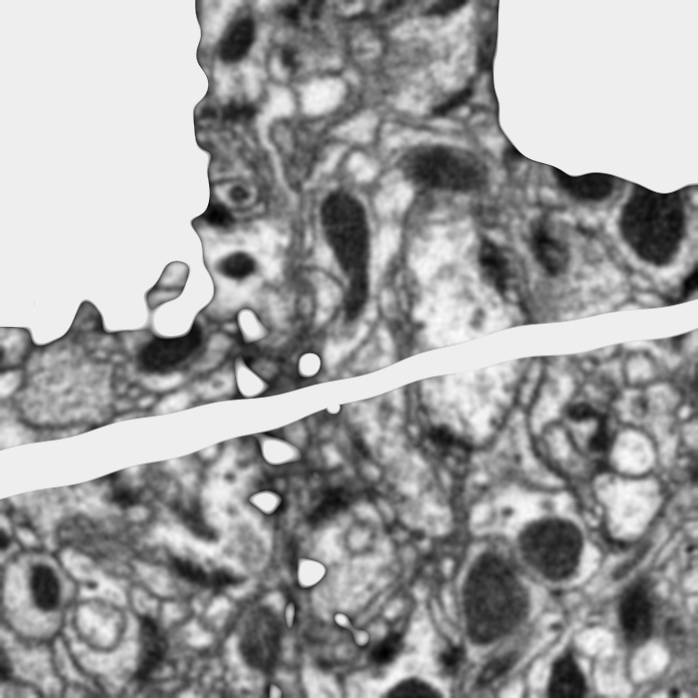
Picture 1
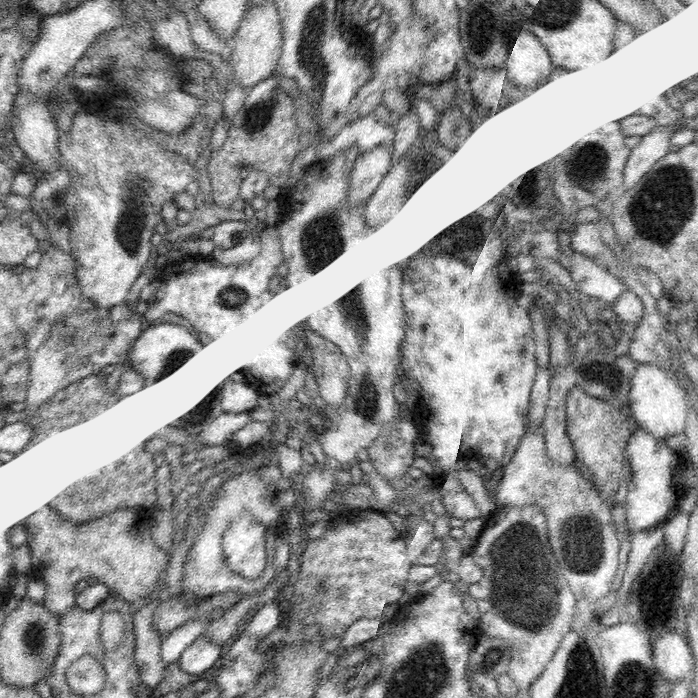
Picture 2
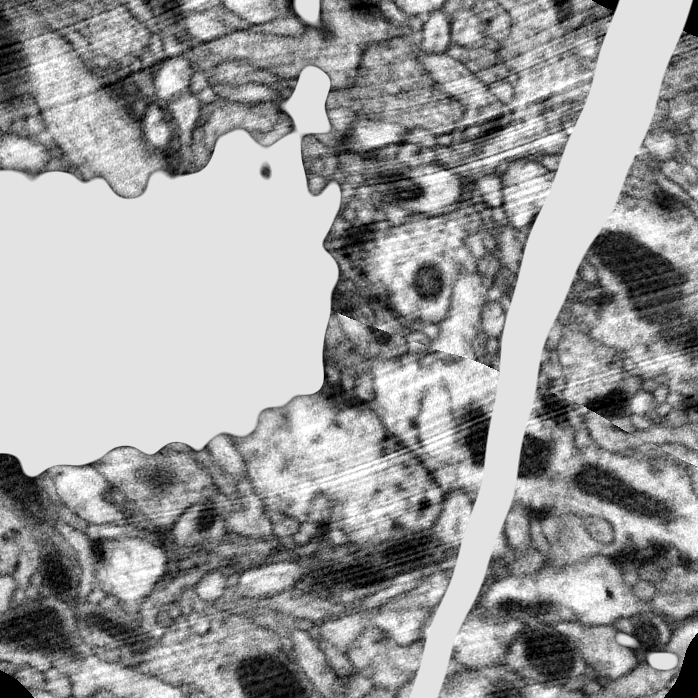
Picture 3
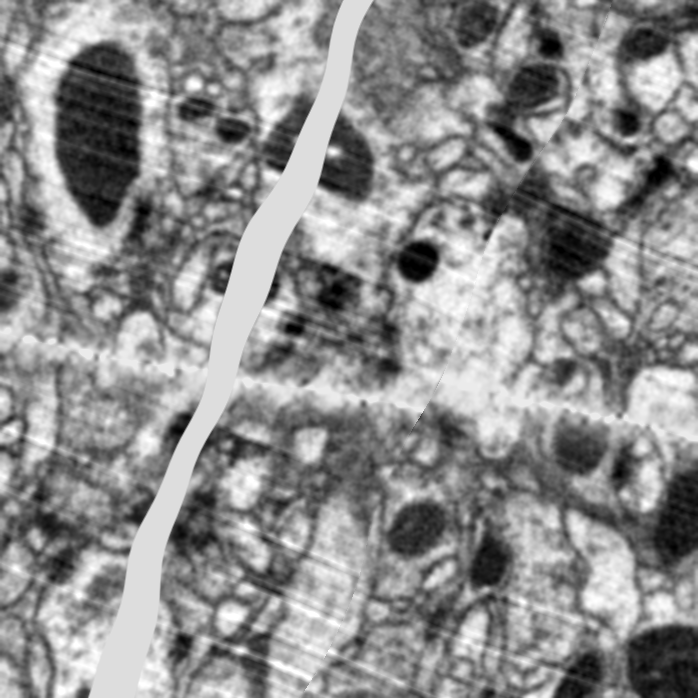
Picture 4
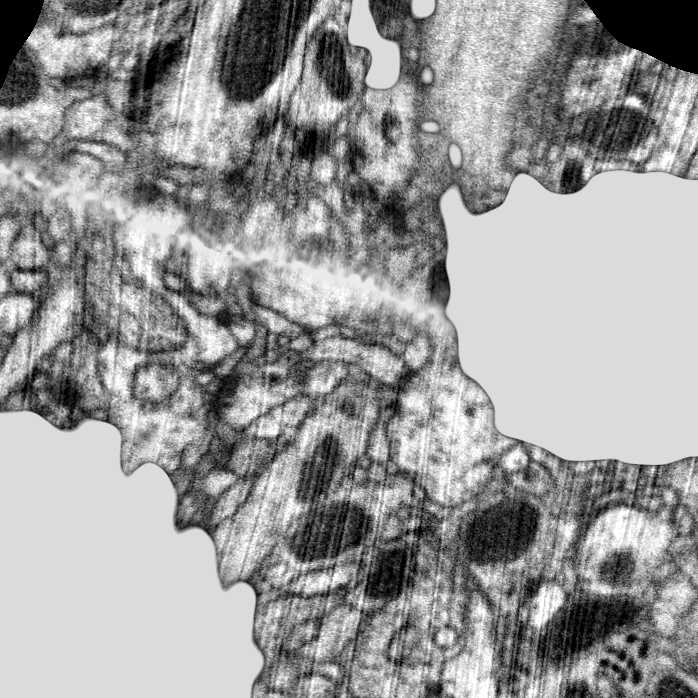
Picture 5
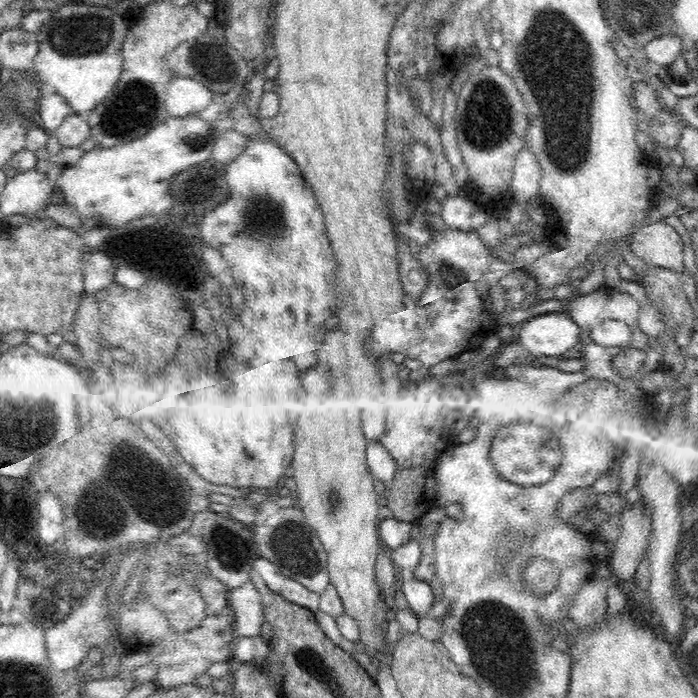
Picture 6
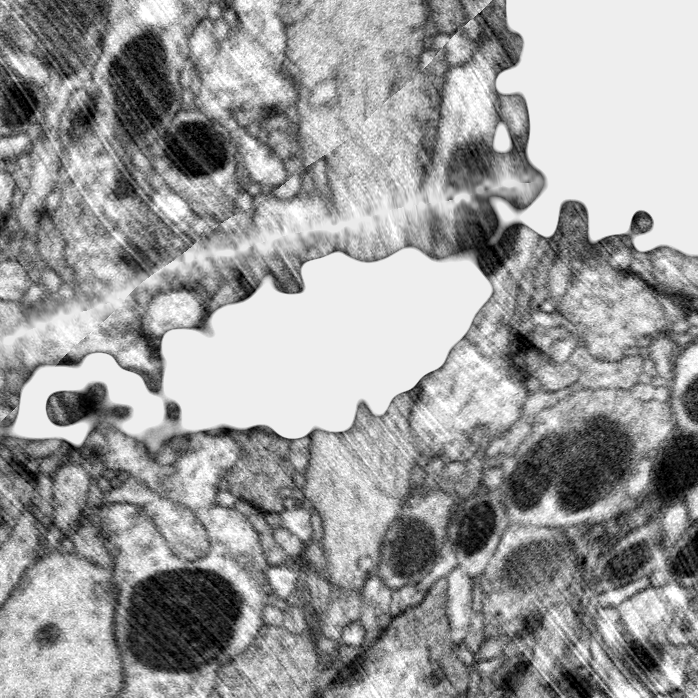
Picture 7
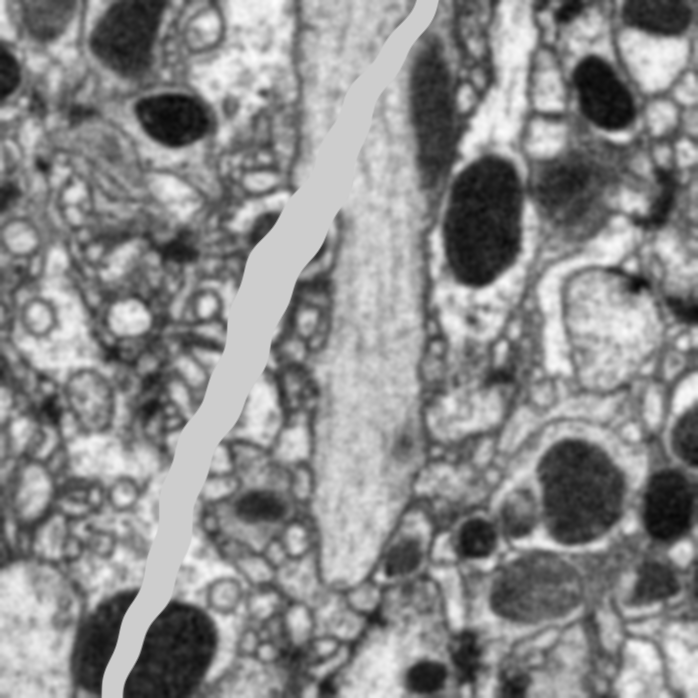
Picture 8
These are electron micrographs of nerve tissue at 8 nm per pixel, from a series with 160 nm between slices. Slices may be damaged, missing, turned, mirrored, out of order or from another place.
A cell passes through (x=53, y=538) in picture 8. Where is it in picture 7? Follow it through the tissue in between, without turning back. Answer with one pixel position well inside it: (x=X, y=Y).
(x=89, y=546)

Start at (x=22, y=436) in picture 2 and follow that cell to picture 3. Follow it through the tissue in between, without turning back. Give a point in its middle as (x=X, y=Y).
(x=435, y=36)

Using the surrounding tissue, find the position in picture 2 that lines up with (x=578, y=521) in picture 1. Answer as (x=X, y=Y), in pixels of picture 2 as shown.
(x=602, y=500)

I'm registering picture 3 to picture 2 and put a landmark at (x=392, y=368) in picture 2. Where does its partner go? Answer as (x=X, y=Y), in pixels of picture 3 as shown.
(x=373, y=405)

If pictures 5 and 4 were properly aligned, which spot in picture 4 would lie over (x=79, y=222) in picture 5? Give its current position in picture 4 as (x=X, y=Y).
(x=37, y=363)

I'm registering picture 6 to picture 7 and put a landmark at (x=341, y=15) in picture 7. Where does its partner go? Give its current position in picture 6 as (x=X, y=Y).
(x=348, y=17)

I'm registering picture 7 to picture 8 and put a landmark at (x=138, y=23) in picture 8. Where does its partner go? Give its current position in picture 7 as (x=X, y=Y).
(x=152, y=50)

